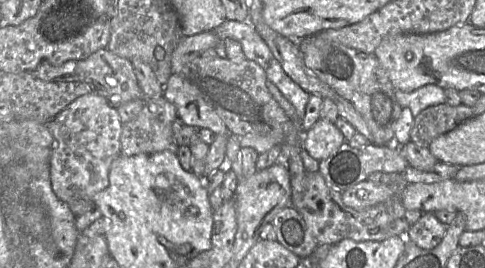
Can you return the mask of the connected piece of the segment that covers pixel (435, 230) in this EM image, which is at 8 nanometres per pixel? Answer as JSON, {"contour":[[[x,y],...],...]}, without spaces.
{"contour":[[[423,213],[421,218],[410,226],[405,238],[422,249],[430,250],[441,243],[447,228],[434,213]]]}

